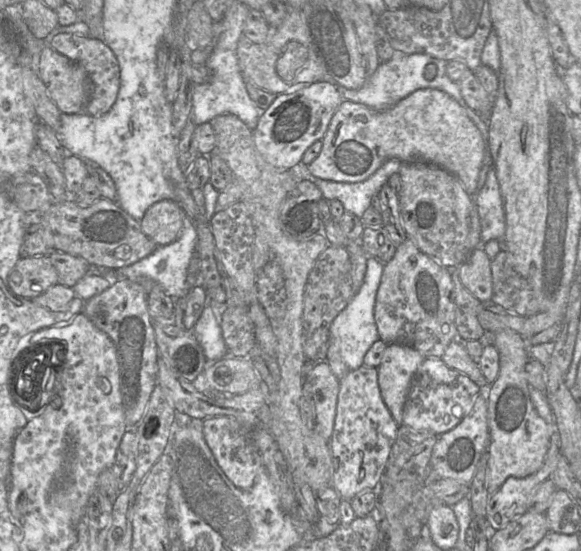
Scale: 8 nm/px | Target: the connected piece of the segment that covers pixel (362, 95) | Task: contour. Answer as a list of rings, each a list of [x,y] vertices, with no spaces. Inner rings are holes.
[[[394,50],[393,55],[390,60],[386,62],[380,62],[376,71],[367,78],[364,85],[357,90],[339,88],[341,96],[344,100],[348,100],[354,103],[360,103],[368,106],[376,111],[384,111],[396,103],[398,103],[403,98],[407,97],[416,90],[431,88],[438,89],[447,93],[456,102],[460,104],[466,111],[469,119],[476,125],[476,127],[481,132],[482,138],[485,144],[485,155],[483,163],[479,172],[479,177],[477,181],[477,192],[482,189],[485,184],[487,173],[490,168],[493,168],[493,162],[491,159],[490,149],[489,149],[489,135],[488,135],[488,122],[487,119],[479,116],[474,110],[470,109],[465,101],[463,100],[459,85],[457,82],[452,81],[446,74],[447,61],[439,58],[432,57],[428,54],[423,53],[413,53],[406,54],[399,50]],[[433,64],[436,67],[436,75],[432,80],[428,80],[424,76],[424,71],[426,66]]]

